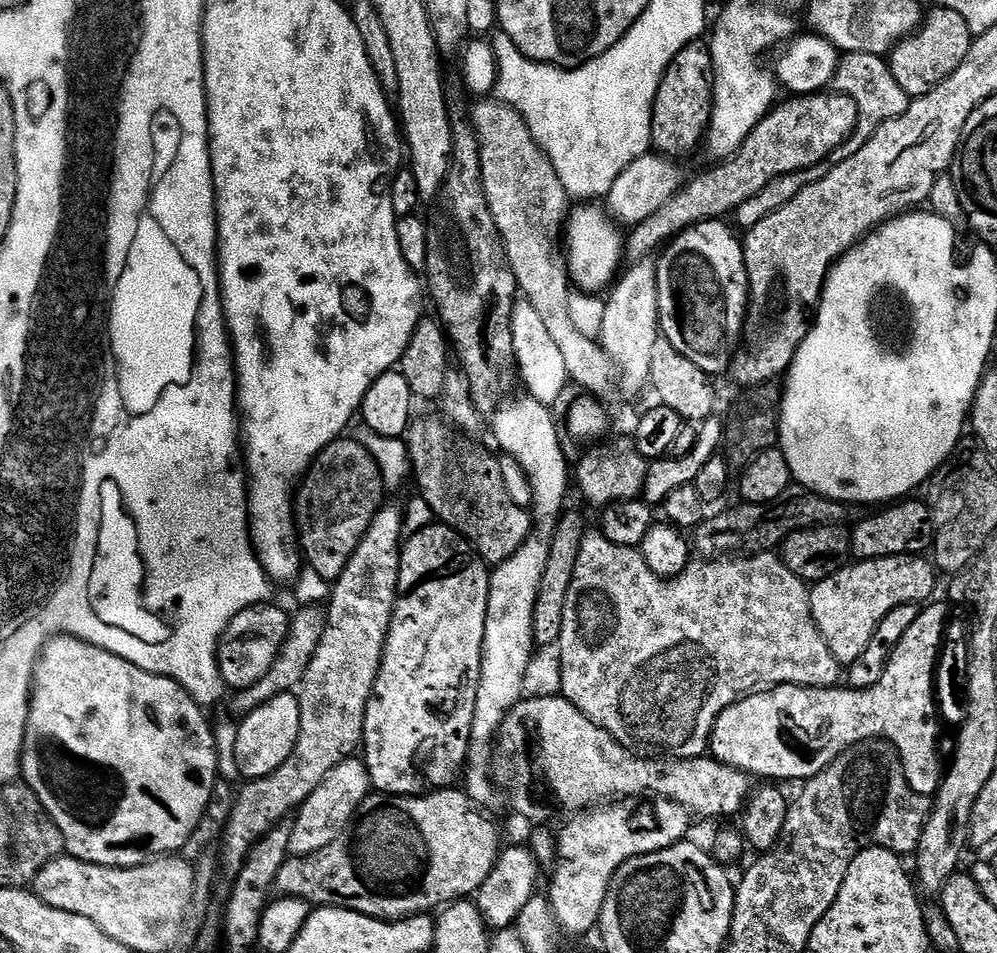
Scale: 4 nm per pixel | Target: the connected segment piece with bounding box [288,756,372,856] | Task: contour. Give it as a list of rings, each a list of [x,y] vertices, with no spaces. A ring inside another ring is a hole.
[[[351,756],[341,762],[322,780],[303,807],[297,811],[297,820],[292,832],[289,831],[288,834],[289,851],[293,855],[304,856],[334,842],[357,815],[371,788],[368,767],[363,759]]]

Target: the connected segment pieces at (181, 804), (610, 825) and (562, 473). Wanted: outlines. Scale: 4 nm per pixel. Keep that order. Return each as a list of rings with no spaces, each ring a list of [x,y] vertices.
[[[54,636],[36,659],[36,668],[32,671],[32,690],[30,695],[35,699],[35,709],[28,710],[28,721],[24,727],[24,746],[30,746],[30,760],[36,766],[40,776],[40,786],[54,794],[48,800],[42,798],[38,802],[52,821],[64,833],[64,846],[69,856],[84,860],[87,864],[101,864],[107,868],[133,868],[146,860],[159,858],[165,854],[176,854],[179,848],[189,847],[196,827],[205,819],[208,803],[212,800],[212,791],[216,788],[216,740],[212,737],[212,728],[204,717],[205,709],[197,704],[177,680],[168,676],[159,676],[153,672],[142,670],[136,664],[110,654],[105,648],[87,644],[73,636]]]
[[[628,798],[624,801],[618,800],[609,804],[604,804],[601,806],[596,806],[593,808],[585,809],[576,815],[573,815],[573,818],[560,832],[557,833],[556,836],[556,843],[554,846],[554,865],[556,864],[556,869],[552,872],[552,885],[549,886],[548,890],[546,890],[546,897],[548,903],[550,905],[550,912],[551,915],[554,917],[556,915],[556,920],[558,923],[561,924],[562,927],[565,928],[566,931],[569,932],[572,936],[580,936],[583,932],[588,932],[597,927],[600,922],[600,911],[602,910],[602,906],[606,902],[606,898],[608,897],[608,887],[610,886],[610,882],[614,878],[614,874],[618,869],[620,869],[621,865],[625,863],[625,861],[629,860],[630,858],[640,857],[646,855],[646,853],[654,853],[660,849],[671,849],[675,847],[677,844],[676,842],[680,841],[686,834],[689,826],[690,826],[690,819],[692,819],[691,812],[683,807],[682,805],[671,802],[670,800],[661,799],[657,801],[655,804],[657,805],[654,808],[652,805],[653,803],[646,802],[646,804],[642,807],[639,806],[641,804],[637,799]]]
[[[529,396],[516,402],[501,401],[490,418],[492,434],[501,453],[512,457],[523,469],[532,492],[530,513],[545,534],[551,533],[565,509],[564,500],[570,484],[570,464],[566,462],[551,409]]]

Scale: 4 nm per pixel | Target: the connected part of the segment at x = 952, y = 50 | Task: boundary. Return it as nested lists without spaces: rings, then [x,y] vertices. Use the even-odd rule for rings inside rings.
[[[937,6],[911,35],[905,36],[890,52],[890,67],[898,86],[910,98],[926,95],[934,90],[966,58],[974,35],[966,20],[952,9]]]

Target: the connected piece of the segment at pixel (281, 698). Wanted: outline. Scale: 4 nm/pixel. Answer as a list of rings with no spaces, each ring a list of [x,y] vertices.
[[[287,692],[270,698],[258,710],[239,721],[240,729],[236,732],[236,764],[244,775],[245,781],[260,780],[269,776],[278,766],[282,766],[296,750],[300,733],[300,698]]]

